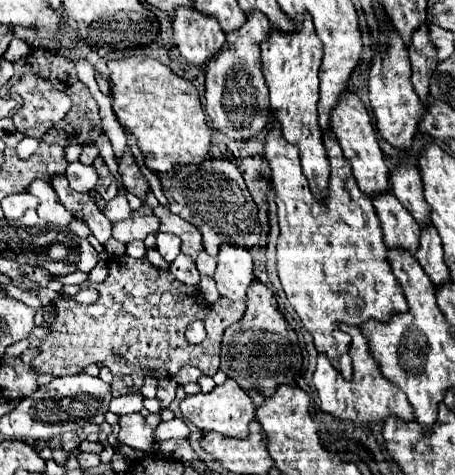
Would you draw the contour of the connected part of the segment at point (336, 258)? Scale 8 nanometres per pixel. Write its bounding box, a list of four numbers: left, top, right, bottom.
[265,121,409,381]

